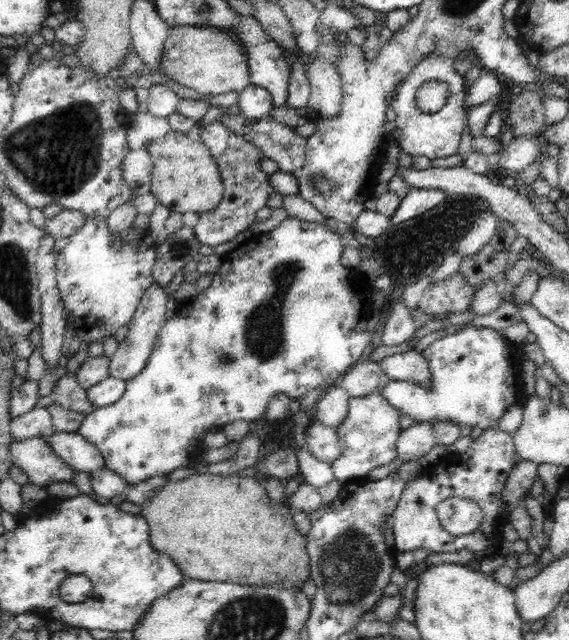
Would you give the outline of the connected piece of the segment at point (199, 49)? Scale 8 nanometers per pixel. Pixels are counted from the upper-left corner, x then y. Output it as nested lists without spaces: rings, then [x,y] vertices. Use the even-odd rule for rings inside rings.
[[[179,24],[170,28],[161,54],[160,70],[169,80],[187,86],[203,96],[219,96],[231,90],[238,93],[250,84],[247,55],[243,45],[226,30],[212,26]]]

